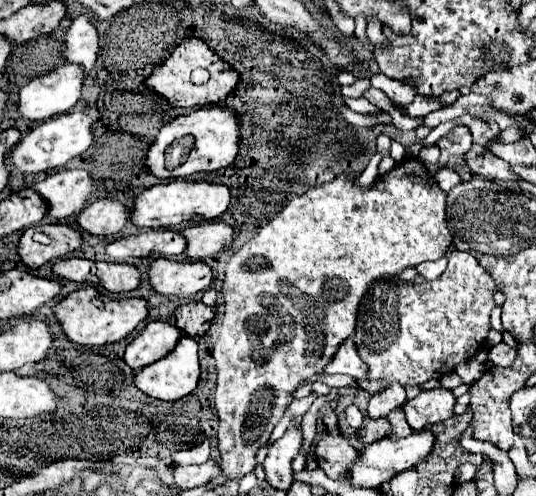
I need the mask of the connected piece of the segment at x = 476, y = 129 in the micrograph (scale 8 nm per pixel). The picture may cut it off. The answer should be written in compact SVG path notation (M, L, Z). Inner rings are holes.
M463 115L461 119L457 119L455 123L463 123L463 125L469 125L471 129L471 135L473 135L473 141L477 145L481 145L483 149L489 149L489 143L499 143L499 127L493 123L493 121L483 121L483 119L473 119L471 115Z

